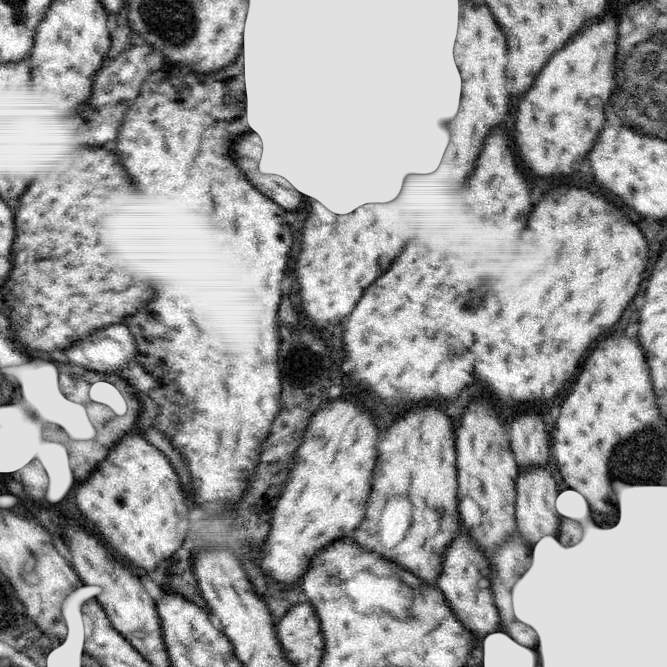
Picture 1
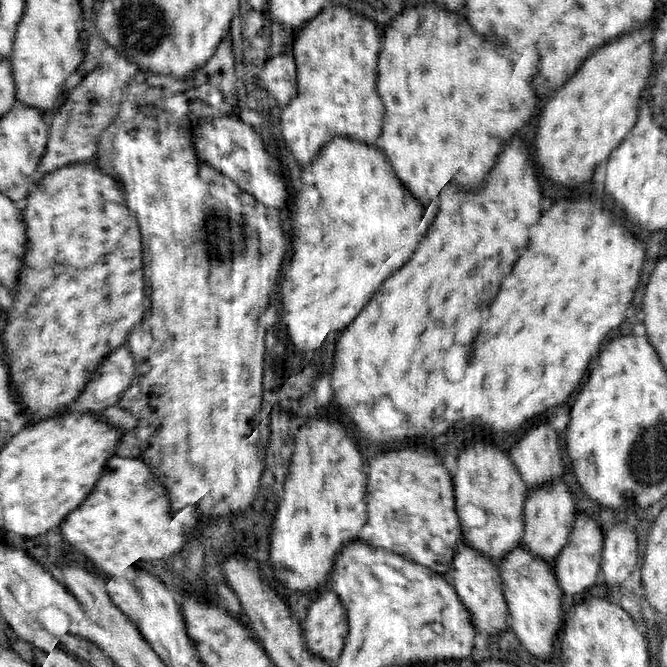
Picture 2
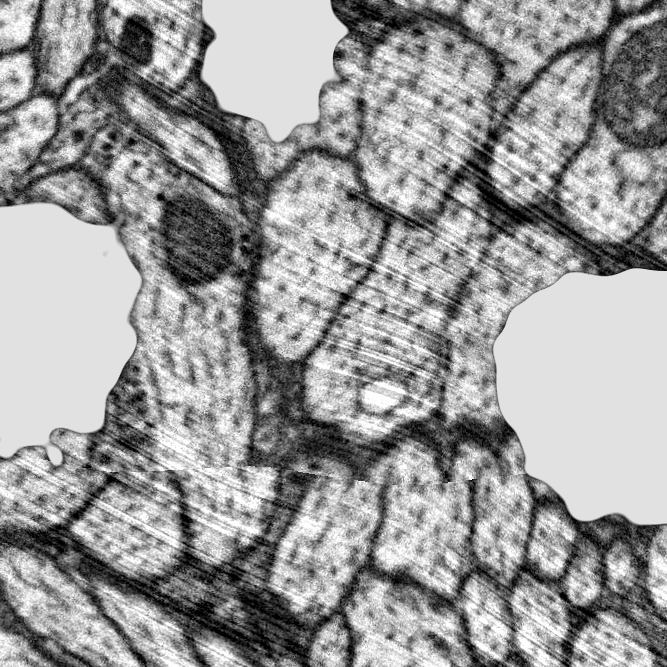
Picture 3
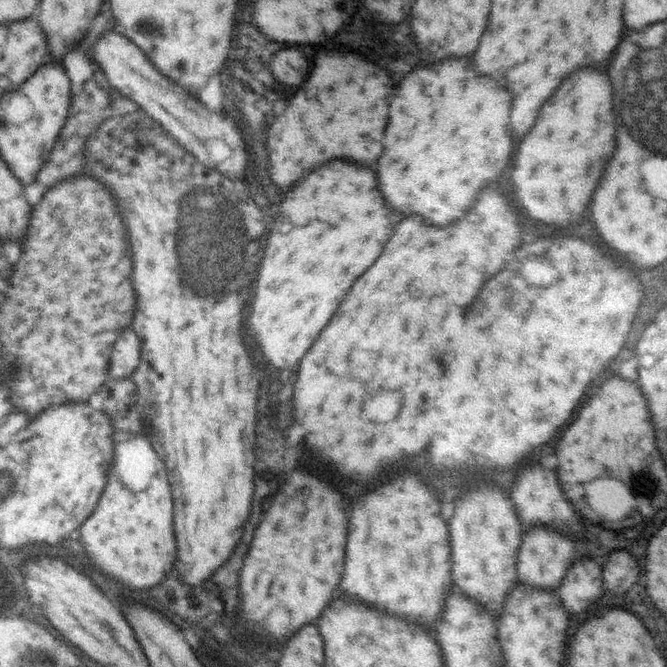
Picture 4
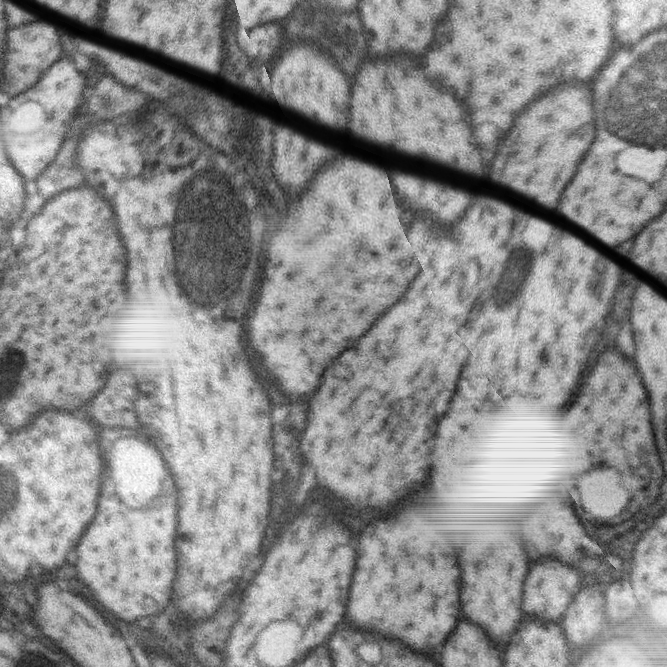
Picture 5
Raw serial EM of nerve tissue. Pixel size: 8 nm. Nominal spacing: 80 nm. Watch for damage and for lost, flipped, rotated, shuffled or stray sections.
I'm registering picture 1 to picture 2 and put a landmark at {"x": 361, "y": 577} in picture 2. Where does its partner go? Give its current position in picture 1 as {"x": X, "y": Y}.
{"x": 338, "y": 594}

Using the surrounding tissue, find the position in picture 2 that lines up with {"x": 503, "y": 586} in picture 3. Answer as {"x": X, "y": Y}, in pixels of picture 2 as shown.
{"x": 494, "y": 575}

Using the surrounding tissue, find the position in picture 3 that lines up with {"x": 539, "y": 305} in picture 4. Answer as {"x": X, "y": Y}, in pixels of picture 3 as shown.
{"x": 508, "y": 298}

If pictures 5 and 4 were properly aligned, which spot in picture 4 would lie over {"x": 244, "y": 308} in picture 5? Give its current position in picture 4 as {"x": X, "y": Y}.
{"x": 238, "y": 306}

